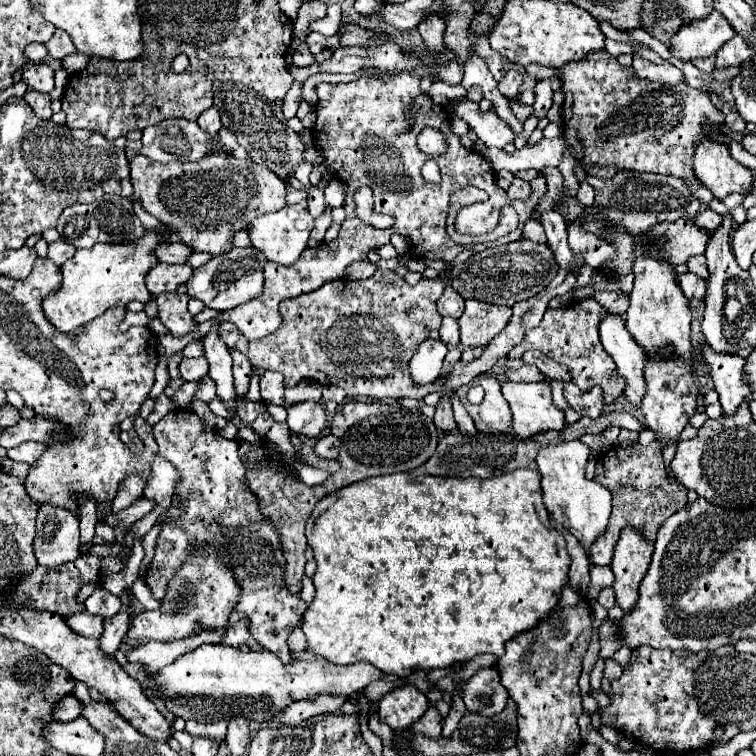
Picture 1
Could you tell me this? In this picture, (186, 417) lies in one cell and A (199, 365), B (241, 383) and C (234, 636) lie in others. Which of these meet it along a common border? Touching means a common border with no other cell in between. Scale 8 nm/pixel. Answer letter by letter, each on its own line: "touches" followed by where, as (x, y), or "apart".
A: apart
B: apart
C: touches (251, 631)

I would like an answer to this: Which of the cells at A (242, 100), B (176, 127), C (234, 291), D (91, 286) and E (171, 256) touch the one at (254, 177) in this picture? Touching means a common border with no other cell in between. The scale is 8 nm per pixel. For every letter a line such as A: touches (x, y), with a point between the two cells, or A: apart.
A: touches (267, 167)
B: touches (172, 161)
C: touches (224, 253)
D: touches (167, 226)
E: touches (184, 242)

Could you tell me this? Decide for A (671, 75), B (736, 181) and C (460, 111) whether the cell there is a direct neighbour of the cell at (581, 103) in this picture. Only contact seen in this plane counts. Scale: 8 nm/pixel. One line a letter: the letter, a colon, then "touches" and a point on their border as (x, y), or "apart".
A: touches (655, 80)
B: touches (692, 163)
C: touches (495, 147)

